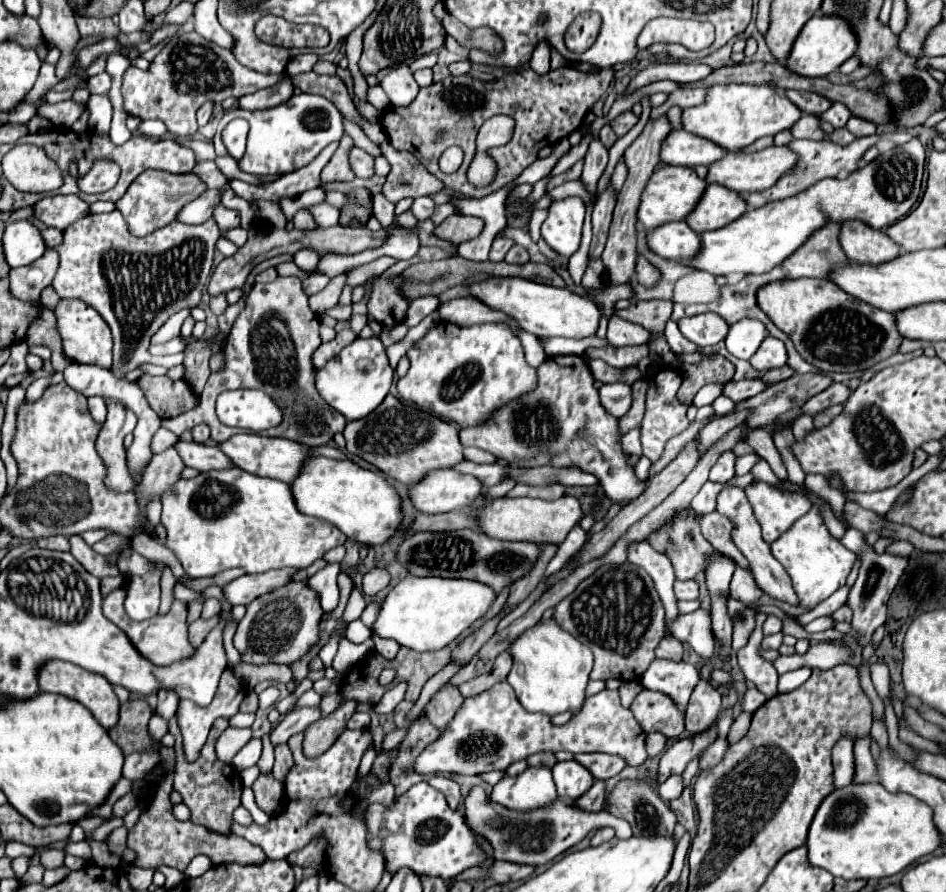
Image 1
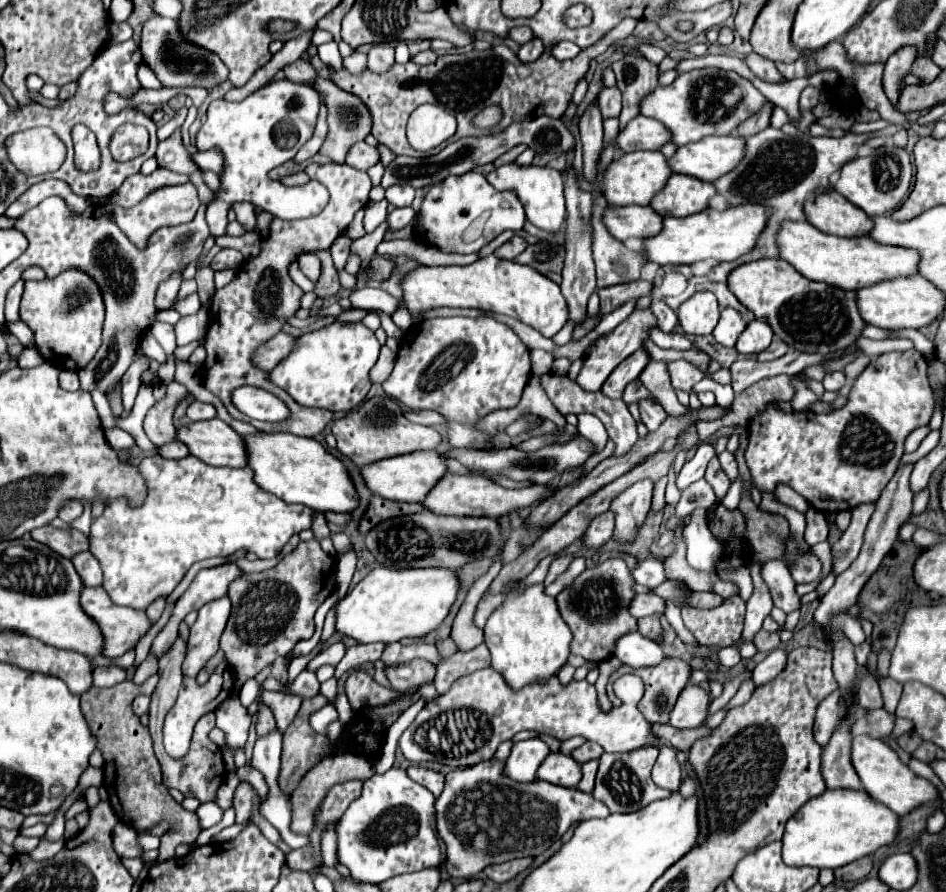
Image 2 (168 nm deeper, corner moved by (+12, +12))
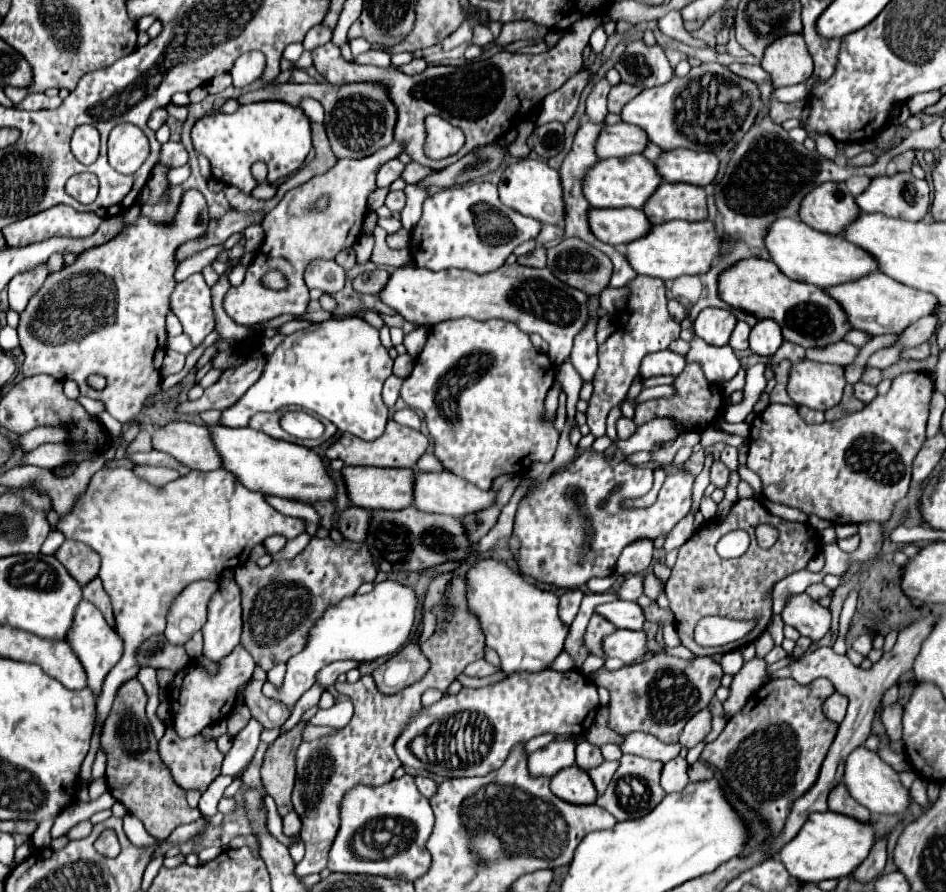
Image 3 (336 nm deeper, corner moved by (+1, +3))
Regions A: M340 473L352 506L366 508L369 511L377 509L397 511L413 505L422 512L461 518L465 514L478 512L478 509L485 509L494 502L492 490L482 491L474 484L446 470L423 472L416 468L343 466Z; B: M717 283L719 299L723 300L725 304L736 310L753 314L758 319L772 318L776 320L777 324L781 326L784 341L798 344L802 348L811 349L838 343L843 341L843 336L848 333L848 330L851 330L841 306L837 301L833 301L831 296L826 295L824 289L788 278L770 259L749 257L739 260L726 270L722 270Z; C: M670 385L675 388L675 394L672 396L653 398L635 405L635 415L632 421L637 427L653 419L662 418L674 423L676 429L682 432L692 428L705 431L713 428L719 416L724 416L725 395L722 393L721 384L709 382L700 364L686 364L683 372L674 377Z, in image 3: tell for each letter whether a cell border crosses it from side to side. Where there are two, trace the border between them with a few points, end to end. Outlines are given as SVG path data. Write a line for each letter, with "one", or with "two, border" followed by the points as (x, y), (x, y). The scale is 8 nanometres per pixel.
A: two, border (413, 468), (412, 486), (412, 504)
B: one
C: one

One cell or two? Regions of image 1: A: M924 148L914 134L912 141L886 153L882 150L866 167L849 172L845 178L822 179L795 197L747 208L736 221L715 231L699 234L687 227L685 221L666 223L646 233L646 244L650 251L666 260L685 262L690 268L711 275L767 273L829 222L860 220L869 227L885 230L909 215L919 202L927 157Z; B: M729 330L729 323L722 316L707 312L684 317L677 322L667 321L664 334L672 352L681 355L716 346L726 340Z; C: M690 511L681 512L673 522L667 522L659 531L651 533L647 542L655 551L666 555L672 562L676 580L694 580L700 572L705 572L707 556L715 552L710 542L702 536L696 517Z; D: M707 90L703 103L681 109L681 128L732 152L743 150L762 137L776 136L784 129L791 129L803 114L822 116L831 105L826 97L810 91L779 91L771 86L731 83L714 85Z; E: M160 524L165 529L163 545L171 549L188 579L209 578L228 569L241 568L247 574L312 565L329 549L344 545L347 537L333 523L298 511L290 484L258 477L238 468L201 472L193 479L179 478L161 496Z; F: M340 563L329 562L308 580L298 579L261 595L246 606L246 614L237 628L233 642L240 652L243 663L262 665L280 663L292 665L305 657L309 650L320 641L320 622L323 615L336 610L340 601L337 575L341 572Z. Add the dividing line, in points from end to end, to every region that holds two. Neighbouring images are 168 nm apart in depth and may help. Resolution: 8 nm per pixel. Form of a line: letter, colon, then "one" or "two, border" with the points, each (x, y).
A: two, border (699, 234), (699, 249), (692, 258), (685, 262)
B: two, border (677, 322), (679, 330), (699, 347)
C: one
D: two, border (784, 91), (784, 95), (802, 114)
E: one
F: two, border (308, 579), (308, 584), (320, 596), (322, 609), (325, 613)

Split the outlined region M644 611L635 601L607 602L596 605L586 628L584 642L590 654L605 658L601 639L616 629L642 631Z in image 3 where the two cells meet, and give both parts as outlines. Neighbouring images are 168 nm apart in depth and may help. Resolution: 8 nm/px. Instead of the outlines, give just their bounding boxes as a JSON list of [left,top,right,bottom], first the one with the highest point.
[[594,601,644,631],[584,613,615,658]]

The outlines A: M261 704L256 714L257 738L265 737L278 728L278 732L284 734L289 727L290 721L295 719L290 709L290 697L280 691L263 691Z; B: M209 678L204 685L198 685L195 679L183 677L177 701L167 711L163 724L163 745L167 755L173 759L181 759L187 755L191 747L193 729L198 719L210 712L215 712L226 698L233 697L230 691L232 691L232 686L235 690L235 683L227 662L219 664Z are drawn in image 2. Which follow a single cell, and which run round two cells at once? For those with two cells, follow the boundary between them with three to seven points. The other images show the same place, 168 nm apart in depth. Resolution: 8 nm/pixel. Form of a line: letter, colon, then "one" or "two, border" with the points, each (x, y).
A: two, border (261, 702), (271, 711), (276, 728)
B: one

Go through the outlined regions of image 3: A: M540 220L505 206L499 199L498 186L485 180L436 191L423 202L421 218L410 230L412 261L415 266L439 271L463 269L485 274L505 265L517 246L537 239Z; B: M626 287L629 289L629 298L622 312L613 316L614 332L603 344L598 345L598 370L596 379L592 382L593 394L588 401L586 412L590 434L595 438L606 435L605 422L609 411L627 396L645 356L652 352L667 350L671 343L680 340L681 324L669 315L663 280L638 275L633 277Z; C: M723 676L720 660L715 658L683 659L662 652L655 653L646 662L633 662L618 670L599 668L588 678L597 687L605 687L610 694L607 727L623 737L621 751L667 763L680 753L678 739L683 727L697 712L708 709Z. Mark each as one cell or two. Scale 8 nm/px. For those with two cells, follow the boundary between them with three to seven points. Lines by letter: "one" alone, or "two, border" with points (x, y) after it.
A: one
B: one
C: two, border (623, 737), (632, 732), (640, 731), (654, 735), (665, 743), (677, 743)

